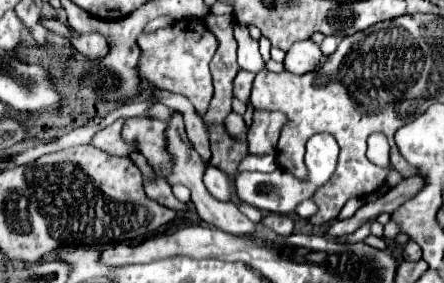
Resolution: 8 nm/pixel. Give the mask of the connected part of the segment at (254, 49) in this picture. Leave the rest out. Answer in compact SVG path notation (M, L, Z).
M241 23L235 25L235 39L239 43L239 67L259 73L263 69L259 43L249 35L249 29Z

